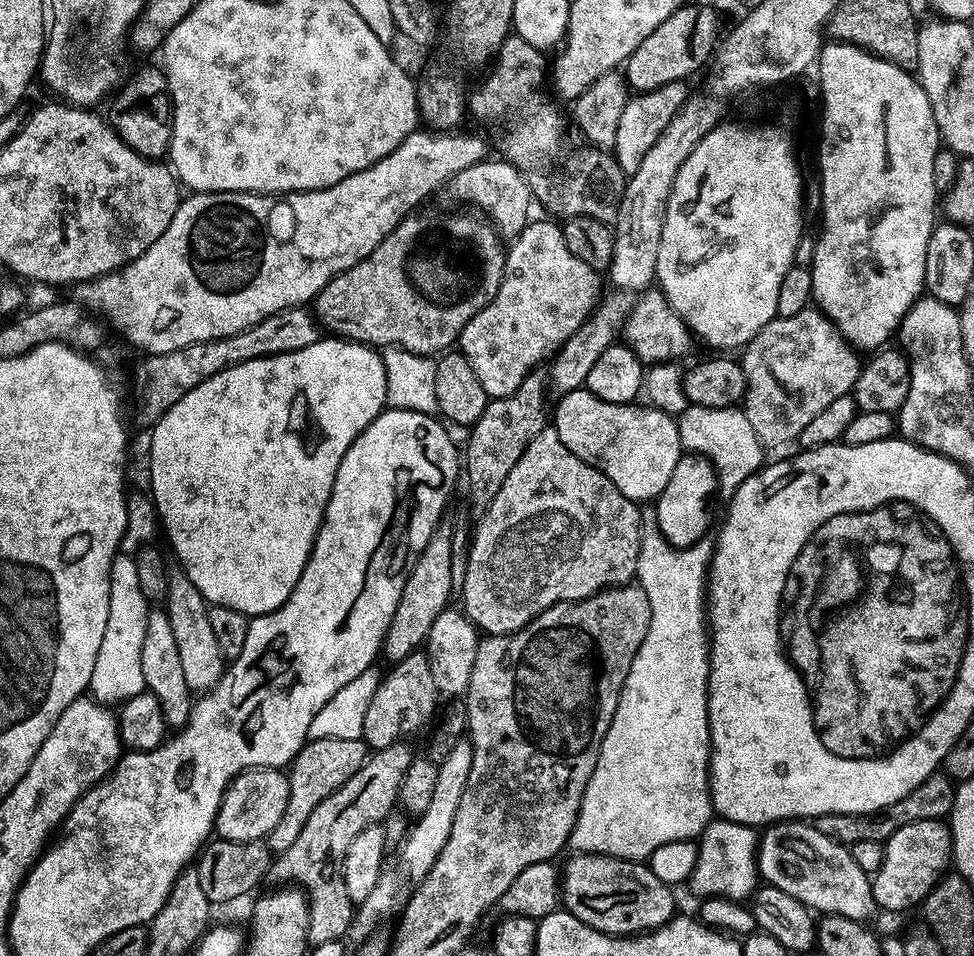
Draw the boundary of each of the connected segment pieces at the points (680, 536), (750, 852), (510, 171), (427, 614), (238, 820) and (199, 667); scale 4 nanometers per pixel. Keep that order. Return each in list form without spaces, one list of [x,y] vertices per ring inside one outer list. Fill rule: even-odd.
[[[699,454],[681,455],[678,466],[674,466],[674,478],[662,490],[660,499],[655,501],[657,526],[660,532],[668,539],[675,548],[689,548],[694,542],[698,542],[702,537],[709,535],[708,527],[712,524],[712,499],[718,496],[718,477],[716,468],[712,465],[707,456]]]
[[[713,819],[699,837],[698,862],[688,886],[698,898],[721,896],[739,902],[751,899],[759,882],[759,833],[755,827],[732,820]]]
[[[503,158],[479,160],[477,164],[462,170],[453,180],[449,180],[446,192],[456,200],[465,200],[468,203],[465,205],[479,209],[488,217],[501,237],[515,238],[530,223],[528,211],[531,210],[532,204],[534,205],[534,197],[527,178],[509,160]]]
[[[448,522],[436,525],[434,534],[430,534],[430,542],[426,542],[422,554],[418,554],[418,562],[414,562],[414,566],[406,578],[406,586],[402,586],[402,598],[394,610],[394,618],[390,618],[388,634],[384,638],[382,649],[383,655],[389,656],[389,661],[401,660],[417,651],[427,641],[430,626],[434,626],[434,618],[438,618],[438,614],[442,614],[453,599],[451,594],[453,529],[453,525],[448,525]]]
[[[248,768],[239,772],[224,791],[220,809],[216,815],[215,835],[221,840],[234,842],[263,841],[278,826],[282,810],[290,794],[287,775],[278,768]]]
[[[179,566],[169,567],[164,608],[170,618],[170,627],[174,629],[174,642],[178,645],[186,686],[194,694],[209,692],[220,681],[226,667],[224,655],[222,650],[218,650],[218,641],[210,626],[209,607],[208,601],[200,593],[198,586],[190,582],[184,569]]]

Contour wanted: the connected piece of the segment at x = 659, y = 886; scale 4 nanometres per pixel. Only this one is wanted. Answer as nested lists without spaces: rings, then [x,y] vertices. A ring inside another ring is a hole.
[[[597,852],[569,855],[560,878],[563,907],[574,918],[586,922],[607,936],[634,936],[652,932],[677,915],[673,889],[652,873],[647,863],[618,856],[600,856]]]

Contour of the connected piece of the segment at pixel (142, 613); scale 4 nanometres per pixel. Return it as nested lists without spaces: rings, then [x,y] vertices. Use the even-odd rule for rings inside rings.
[[[118,554],[110,566],[110,614],[106,618],[106,634],[102,634],[102,646],[98,646],[98,658],[94,658],[94,674],[90,692],[100,703],[109,706],[134,698],[145,691],[142,674],[142,637],[146,634],[146,618],[150,601],[138,586],[138,573],[131,555]]]

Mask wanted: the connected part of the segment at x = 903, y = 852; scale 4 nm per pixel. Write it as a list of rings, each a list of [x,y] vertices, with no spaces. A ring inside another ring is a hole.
[[[939,820],[910,822],[888,837],[882,870],[874,873],[872,880],[872,897],[888,912],[904,912],[915,904],[916,907],[923,905],[924,899],[949,871],[952,859],[952,834],[947,823]]]

